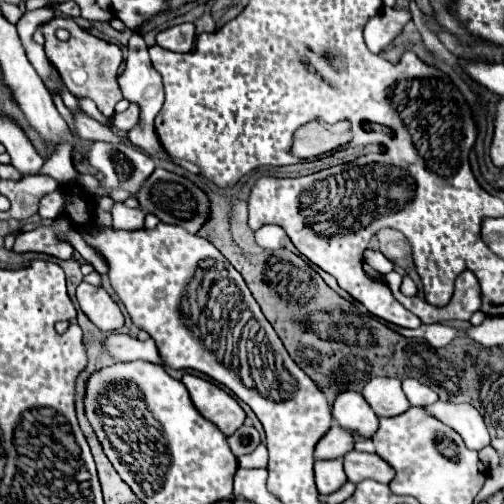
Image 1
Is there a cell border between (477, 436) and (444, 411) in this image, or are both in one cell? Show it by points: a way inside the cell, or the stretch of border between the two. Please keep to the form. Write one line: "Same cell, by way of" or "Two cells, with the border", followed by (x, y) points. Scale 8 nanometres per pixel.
Same cell, by way of (461, 423)

